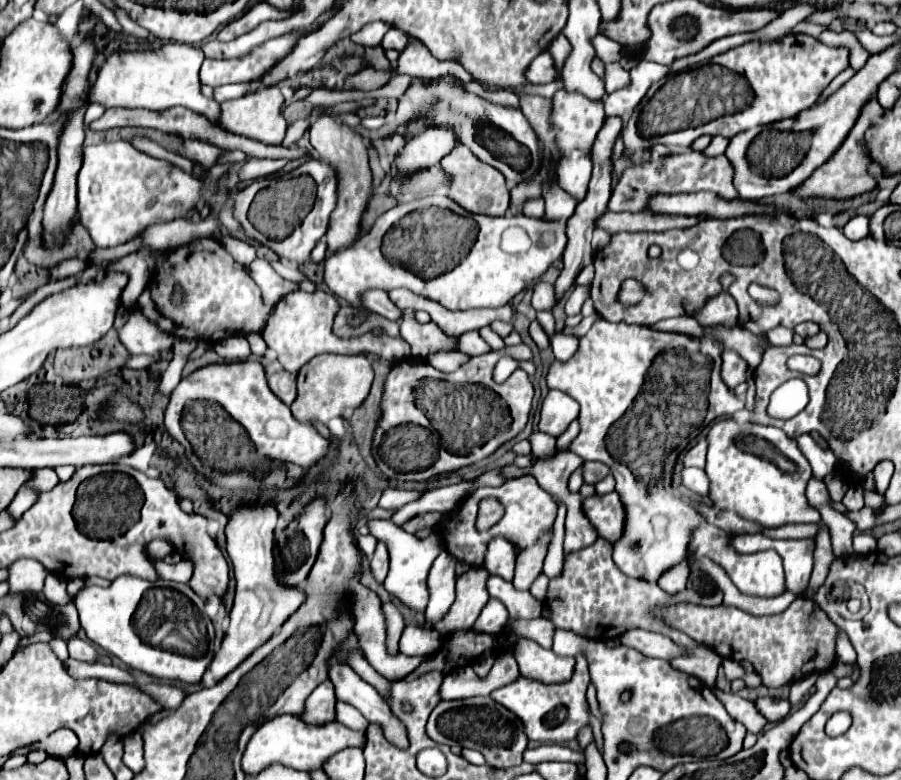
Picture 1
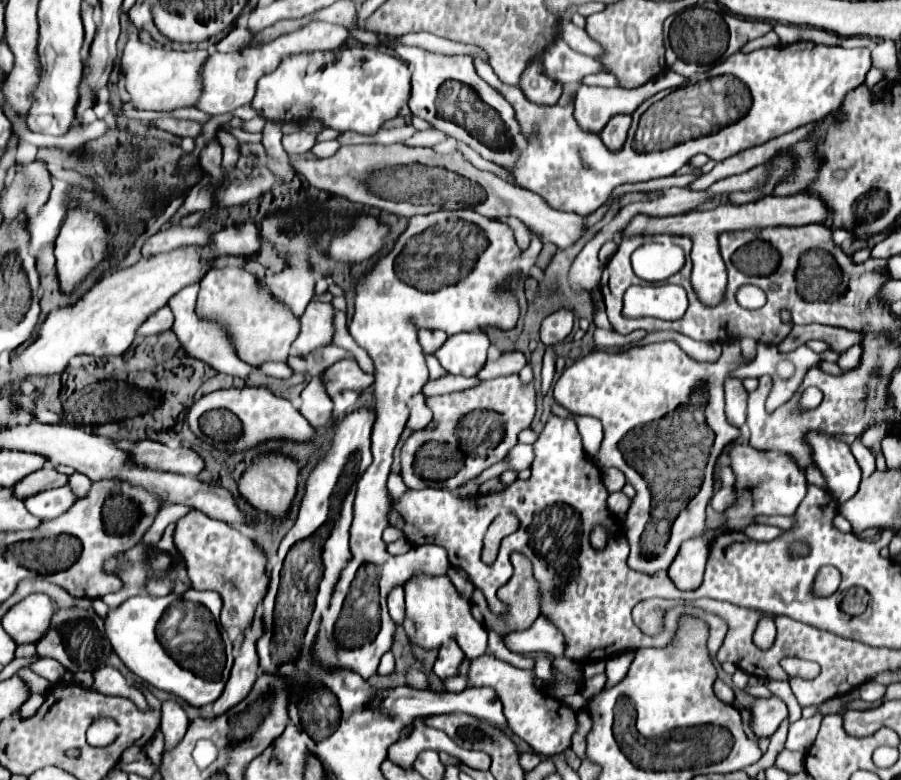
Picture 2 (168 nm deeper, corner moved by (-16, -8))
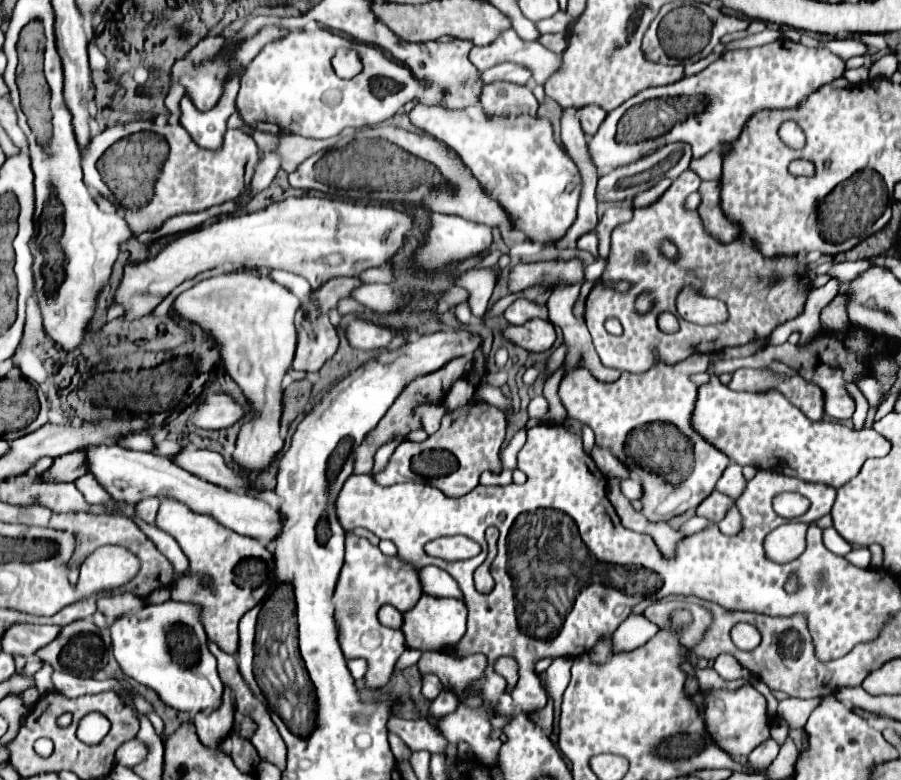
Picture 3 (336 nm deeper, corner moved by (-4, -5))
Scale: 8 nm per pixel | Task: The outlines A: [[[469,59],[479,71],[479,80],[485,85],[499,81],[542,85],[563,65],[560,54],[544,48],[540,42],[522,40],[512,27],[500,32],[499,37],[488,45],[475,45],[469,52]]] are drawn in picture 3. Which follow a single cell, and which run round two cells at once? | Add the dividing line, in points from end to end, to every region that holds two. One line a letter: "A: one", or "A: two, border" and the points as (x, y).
A: two, border (479, 71), (501, 62), (511, 62), (526, 67), (531, 72), (530, 78), (532, 81)

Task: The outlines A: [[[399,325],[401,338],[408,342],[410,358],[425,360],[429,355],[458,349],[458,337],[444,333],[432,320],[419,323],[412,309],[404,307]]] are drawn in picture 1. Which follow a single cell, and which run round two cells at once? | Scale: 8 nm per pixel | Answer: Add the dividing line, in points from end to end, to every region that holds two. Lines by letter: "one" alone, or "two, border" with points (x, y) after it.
A: one

